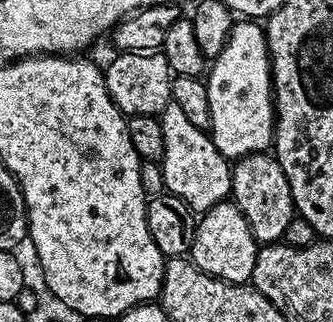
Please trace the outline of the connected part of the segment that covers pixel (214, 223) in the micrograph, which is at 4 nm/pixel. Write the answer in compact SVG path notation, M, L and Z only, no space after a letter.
M227 200L218 203L199 218L190 259L203 273L242 285L252 280L257 248L258 242L246 219L240 214L240 209L231 200Z

